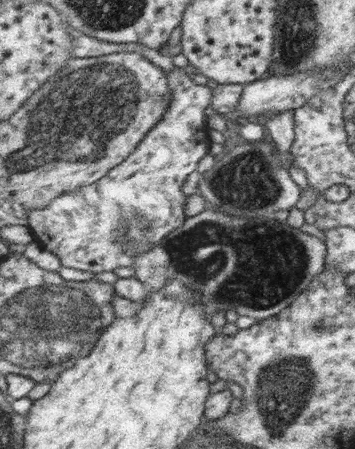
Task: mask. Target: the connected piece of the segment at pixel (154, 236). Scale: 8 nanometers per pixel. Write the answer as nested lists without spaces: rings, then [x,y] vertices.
[[[174,67],[168,72],[170,94],[168,112],[148,132],[137,150],[119,166],[110,170],[92,185],[62,194],[48,207],[30,210],[30,228],[45,250],[57,256],[63,267],[93,274],[113,272],[119,267],[134,267],[134,256],[154,249],[168,234],[185,224],[183,184],[191,172],[197,170],[199,160],[210,154],[211,140],[207,127],[206,110],[212,104],[213,93],[209,86],[193,82],[187,69]]]

